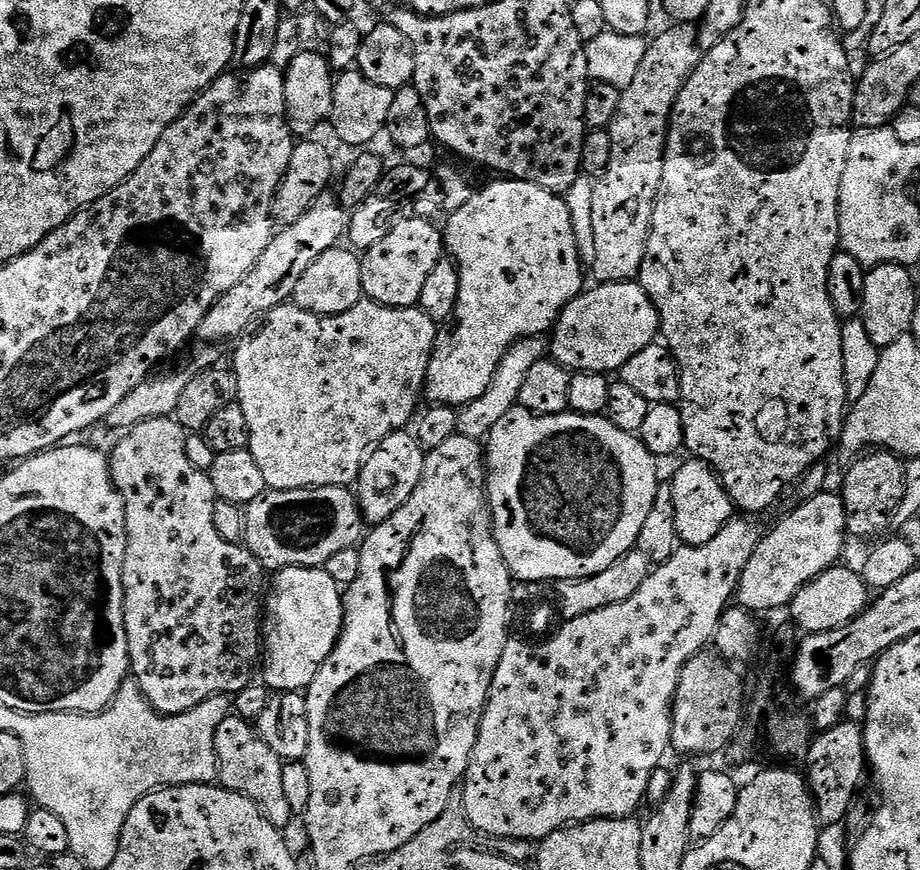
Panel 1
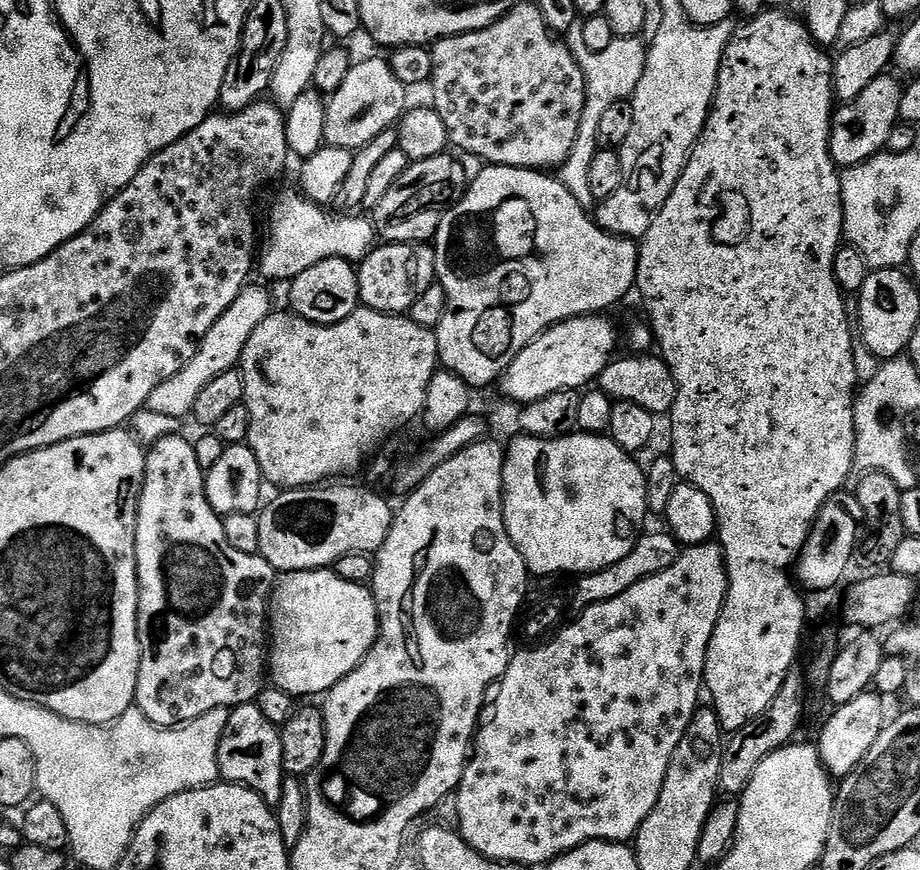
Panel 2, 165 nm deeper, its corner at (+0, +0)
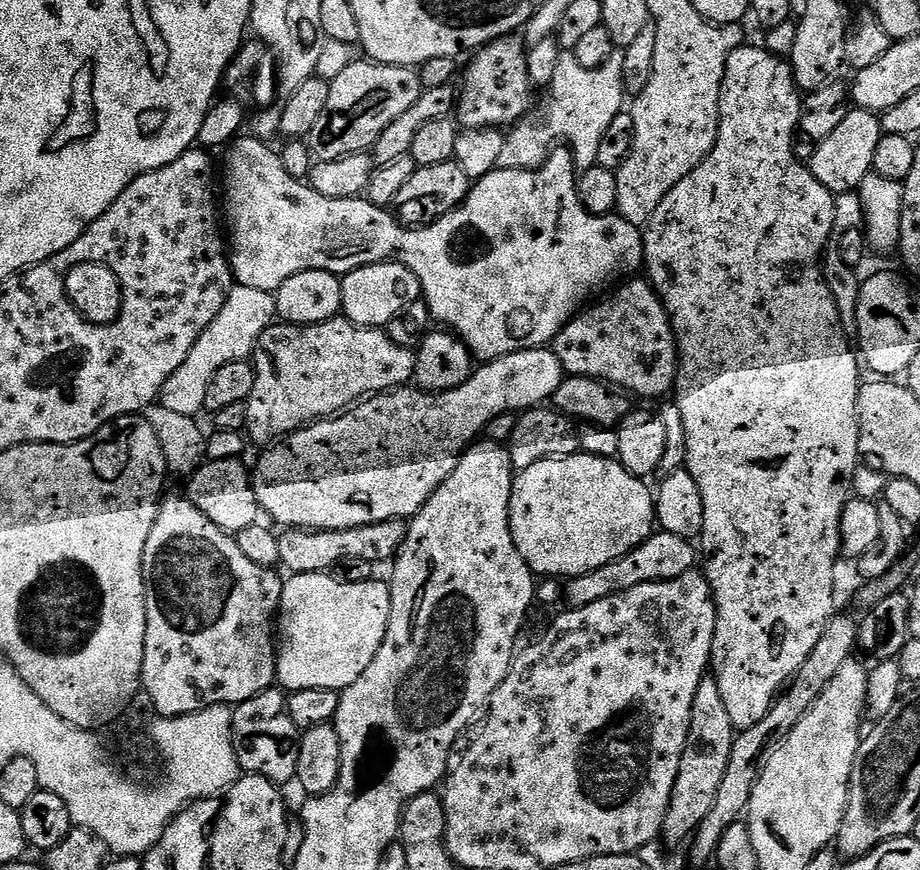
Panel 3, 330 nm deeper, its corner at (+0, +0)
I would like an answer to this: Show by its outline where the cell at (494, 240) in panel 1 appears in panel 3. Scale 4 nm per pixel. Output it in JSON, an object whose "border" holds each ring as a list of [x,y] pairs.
{"border":[[[244,134],[233,140],[227,149],[227,152],[229,151],[228,169],[225,172],[223,169],[222,172],[222,196],[223,199],[224,196],[228,199],[226,232],[230,237],[230,263],[233,281],[242,286],[250,286],[254,290],[274,294],[280,289],[282,282],[286,282],[286,278],[290,278],[299,272],[322,270],[323,272],[333,272],[334,275],[343,278],[346,273],[352,272],[355,268],[361,268],[367,264],[380,264],[383,260],[394,258],[395,263],[405,264],[420,279],[422,299],[432,312],[433,321],[459,336],[463,344],[468,347],[468,351],[480,362],[497,360],[500,356],[514,354],[524,348],[543,348],[551,345],[555,341],[557,334],[568,325],[573,316],[577,315],[593,299],[591,296],[599,288],[606,287],[611,280],[616,280],[615,282],[623,281],[625,278],[639,273],[644,266],[644,238],[641,229],[637,225],[626,222],[619,214],[595,216],[582,206],[576,189],[578,179],[576,164],[572,161],[571,148],[567,146],[553,147],[548,154],[547,160],[535,170],[527,168],[522,170],[497,168],[495,172],[486,174],[469,187],[468,197],[465,198],[460,207],[453,210],[453,212],[446,213],[445,216],[438,218],[434,223],[423,226],[405,226],[396,219],[388,208],[374,206],[366,198],[357,198],[355,200],[322,198],[322,194],[318,194],[318,190],[314,190],[311,183],[290,178],[290,174],[286,174],[286,166],[282,166],[280,152],[277,149],[274,150],[268,147],[272,146],[269,146],[265,141],[257,140],[255,135]]]}

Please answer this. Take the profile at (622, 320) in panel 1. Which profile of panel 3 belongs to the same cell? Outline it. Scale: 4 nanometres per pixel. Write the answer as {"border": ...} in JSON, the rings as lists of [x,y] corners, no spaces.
{"border":[[[551,347],[524,348],[481,363],[472,377],[454,390],[425,392],[416,386],[405,386],[373,395],[343,414],[305,424],[273,443],[256,468],[254,464],[251,469],[256,507],[273,520],[273,525],[281,524],[284,530],[341,532],[387,520],[407,521],[454,474],[461,456],[490,421],[498,414],[519,414],[547,405],[565,375],[562,362]]]}

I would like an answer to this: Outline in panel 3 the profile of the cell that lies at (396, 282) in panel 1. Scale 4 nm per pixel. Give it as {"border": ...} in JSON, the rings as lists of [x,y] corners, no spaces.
{"border":[[[391,259],[383,260],[380,264],[367,264],[346,273],[341,279],[343,319],[359,328],[387,329],[390,318],[410,306],[410,302],[421,299],[420,279],[413,274],[405,264],[397,264]]]}

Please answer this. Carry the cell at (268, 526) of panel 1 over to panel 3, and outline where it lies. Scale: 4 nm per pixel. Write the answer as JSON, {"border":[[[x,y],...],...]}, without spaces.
{"border":[[[387,520],[370,526],[358,526],[341,532],[309,532],[307,530],[288,530],[277,539],[280,564],[288,567],[292,574],[302,572],[328,572],[338,562],[346,558],[362,558],[373,566],[379,560],[391,561],[399,550],[408,525],[402,520]]]}

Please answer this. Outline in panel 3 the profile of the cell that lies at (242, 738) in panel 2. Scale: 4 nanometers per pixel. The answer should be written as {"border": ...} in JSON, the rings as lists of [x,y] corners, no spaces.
{"border":[[[279,687],[268,688],[254,698],[235,705],[232,714],[232,745],[241,773],[261,776],[277,786],[291,785],[295,781],[300,749],[298,729],[294,722],[290,722],[286,696]]]}

